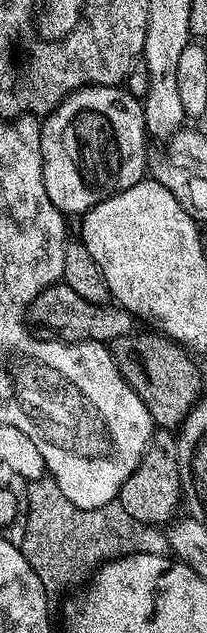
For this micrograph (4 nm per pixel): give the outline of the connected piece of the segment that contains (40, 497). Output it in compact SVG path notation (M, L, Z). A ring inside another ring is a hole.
M49 475L41 477L39 481L29 482L25 488L24 521L26 517L26 530L22 533L20 548L22 554L28 559L32 571L36 571L36 575L40 575L40 583L44 583L44 587L51 594L60 592L77 575L78 571L97 570L99 565L105 565L107 561L115 561L117 557L127 557L133 553L155 553L164 557L170 553L169 536L161 528L145 525L132 519L132 515L128 515L128 511L124 511L122 505L111 503L95 509L76 507L76 503L64 499L64 491L60 491L54 478Z

